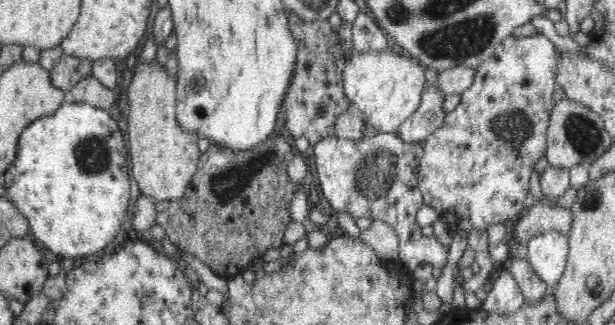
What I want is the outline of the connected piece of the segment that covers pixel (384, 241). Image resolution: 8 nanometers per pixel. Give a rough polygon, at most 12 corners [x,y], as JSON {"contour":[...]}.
{"contour":[[373,219],[361,231],[385,262],[398,263],[399,239],[391,224]]}

